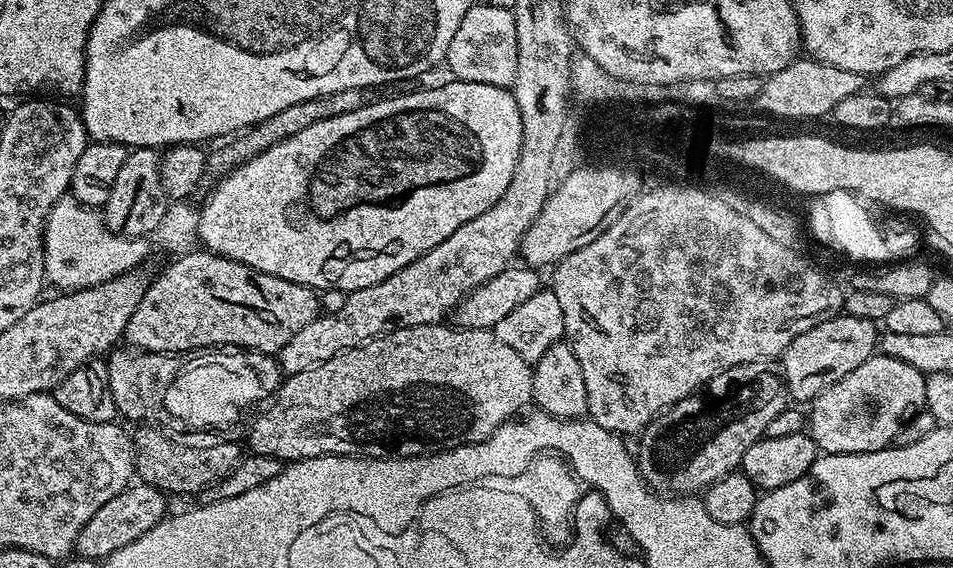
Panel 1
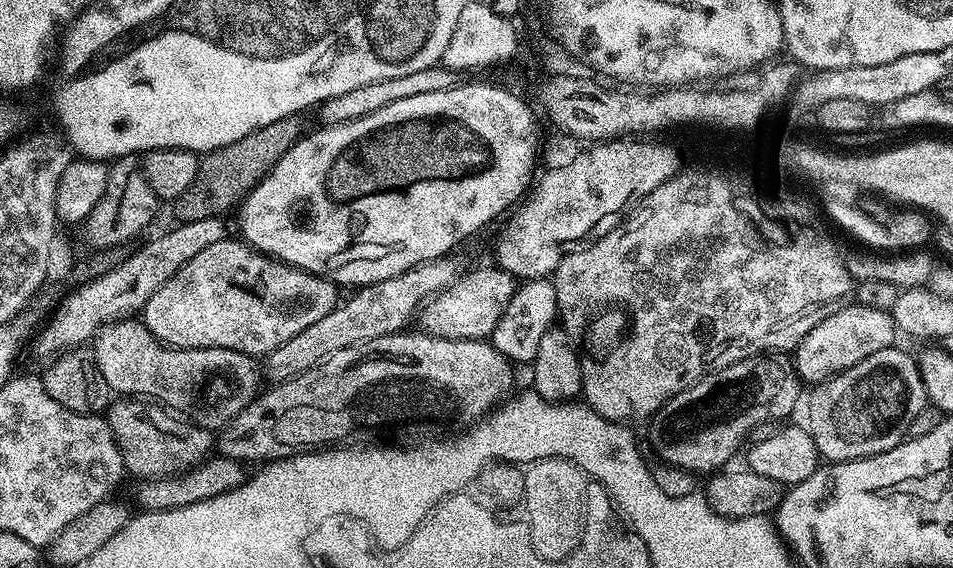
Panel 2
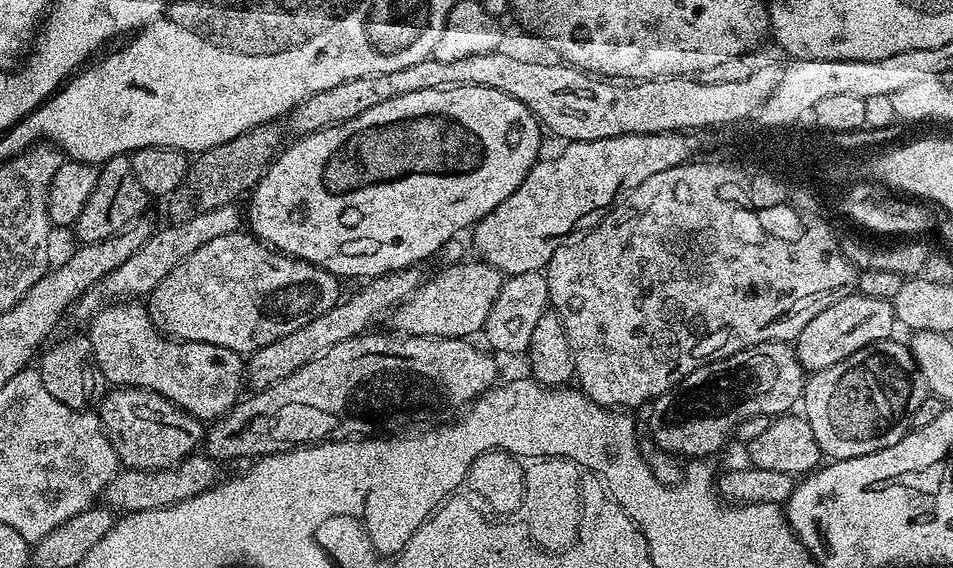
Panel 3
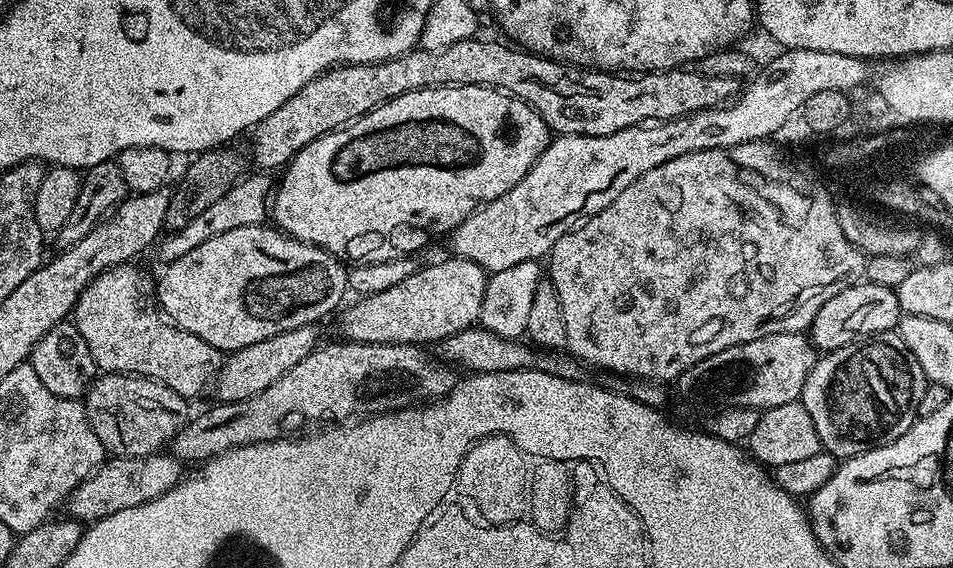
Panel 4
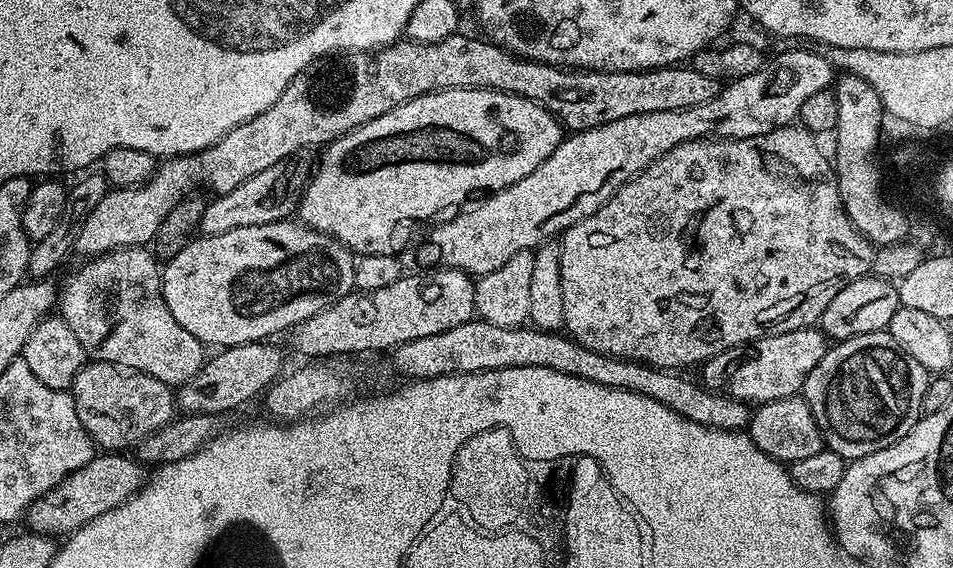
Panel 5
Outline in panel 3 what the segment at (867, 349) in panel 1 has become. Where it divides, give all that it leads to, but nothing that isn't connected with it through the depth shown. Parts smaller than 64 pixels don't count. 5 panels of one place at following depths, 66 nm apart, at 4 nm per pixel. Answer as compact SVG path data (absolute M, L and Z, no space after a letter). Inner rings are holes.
M859 294L841 296L822 314L814 314L806 326L796 336L794 347L796 357L805 373L811 374L818 370L826 370L863 348L869 348L880 340L887 340L897 331L896 311L892 308L892 301L882 298L870 298Z

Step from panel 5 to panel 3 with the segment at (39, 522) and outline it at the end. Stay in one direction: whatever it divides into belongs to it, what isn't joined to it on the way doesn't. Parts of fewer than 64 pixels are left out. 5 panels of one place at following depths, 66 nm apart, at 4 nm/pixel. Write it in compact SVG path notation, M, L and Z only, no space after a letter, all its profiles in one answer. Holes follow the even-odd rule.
M193 452L173 467L160 471L121 469L107 484L102 493L103 501L112 509L122 512L141 512L146 509L165 508L167 505L188 500L198 493L208 491L220 478L219 461L202 452Z

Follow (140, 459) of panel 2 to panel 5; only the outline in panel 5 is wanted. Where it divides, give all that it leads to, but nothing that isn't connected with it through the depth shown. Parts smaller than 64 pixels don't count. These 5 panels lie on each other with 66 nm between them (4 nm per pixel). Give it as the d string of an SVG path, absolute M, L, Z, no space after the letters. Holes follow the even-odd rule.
M104 360L85 363L70 391L82 426L104 450L135 449L147 436L153 436L162 425L172 421L178 408L169 385L145 372L107 364Z

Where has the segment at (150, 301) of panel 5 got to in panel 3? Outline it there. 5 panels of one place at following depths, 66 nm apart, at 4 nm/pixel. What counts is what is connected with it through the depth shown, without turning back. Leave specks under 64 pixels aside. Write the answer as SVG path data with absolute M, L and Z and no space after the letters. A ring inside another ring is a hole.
M109 303L91 317L90 323L86 335L92 343L92 356L109 385L156 392L200 422L225 416L245 391L246 364L241 353L202 342L177 342L165 336L152 325L143 303Z

